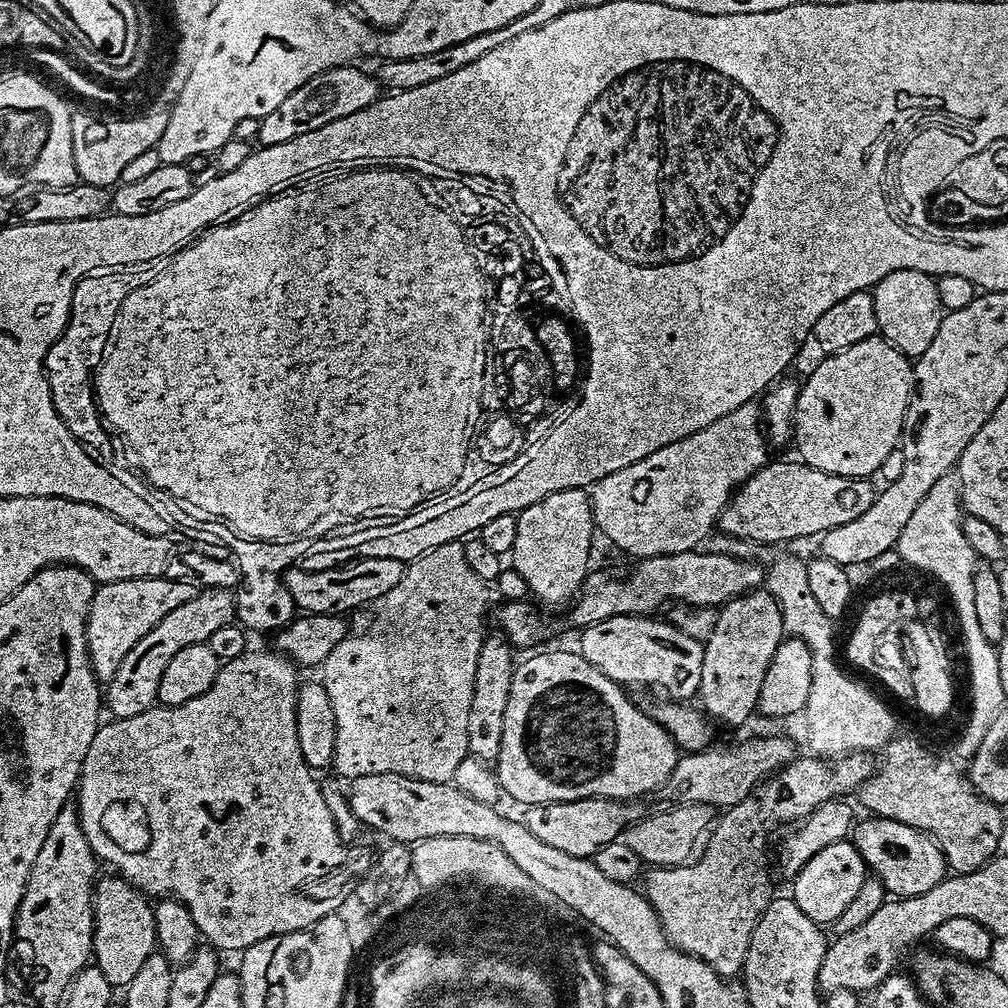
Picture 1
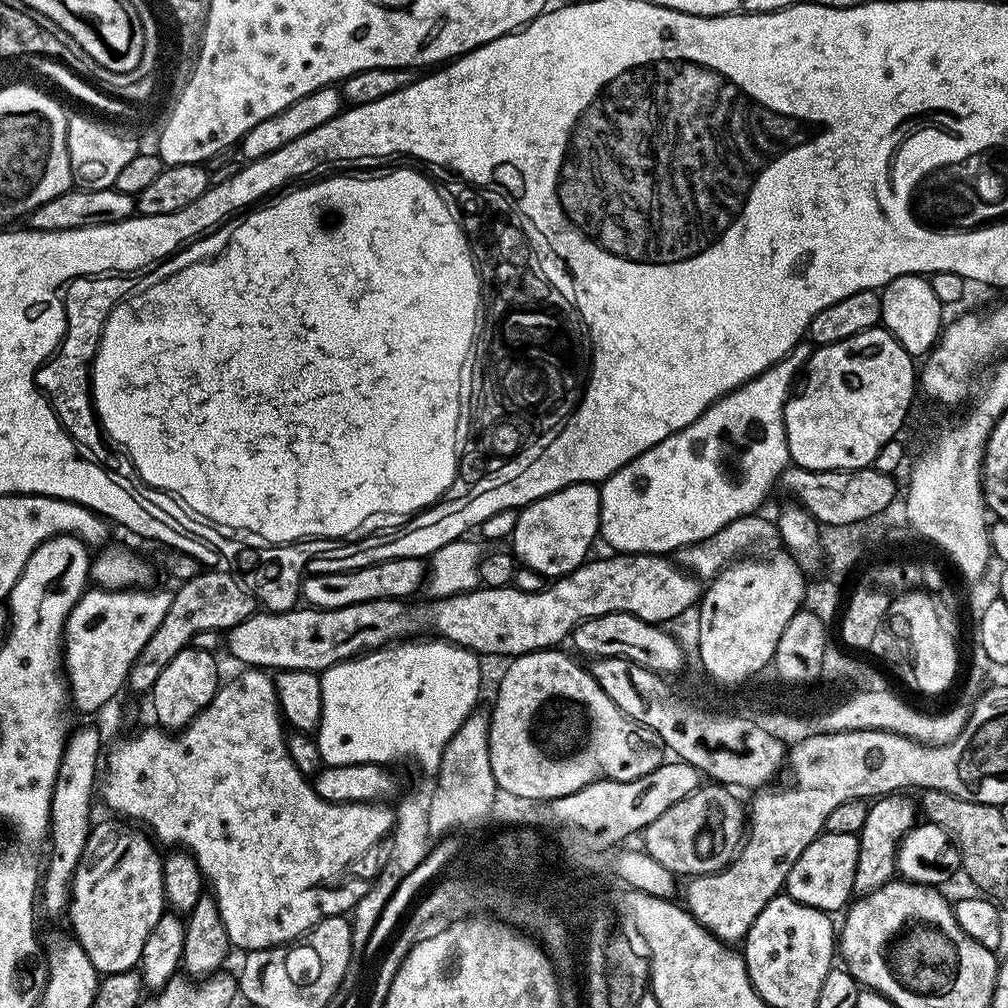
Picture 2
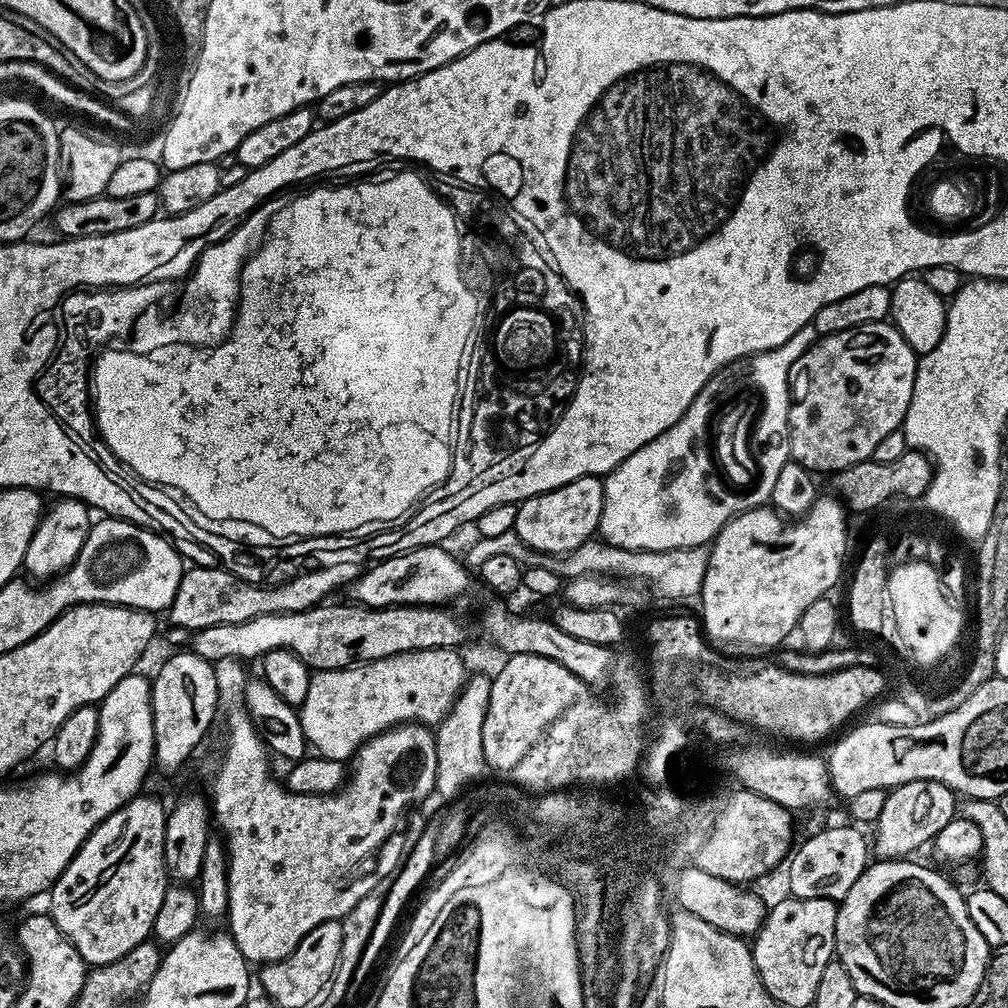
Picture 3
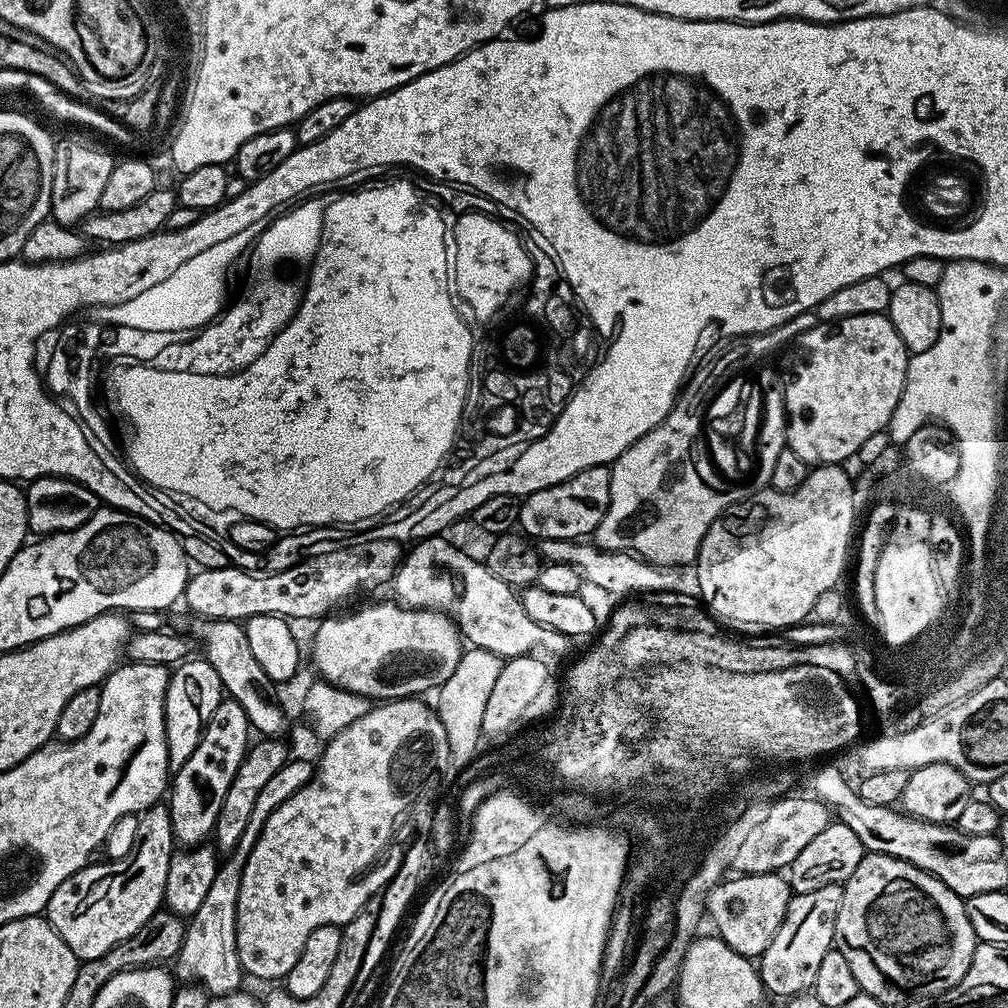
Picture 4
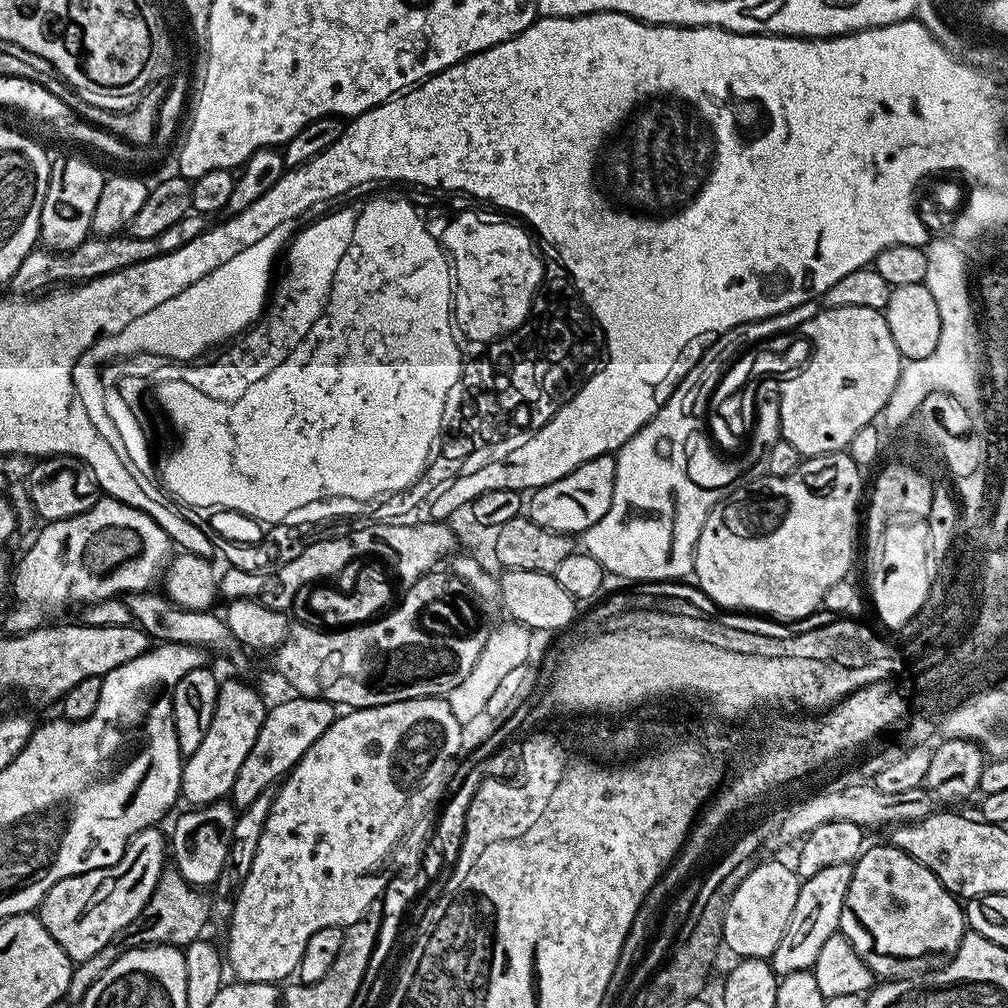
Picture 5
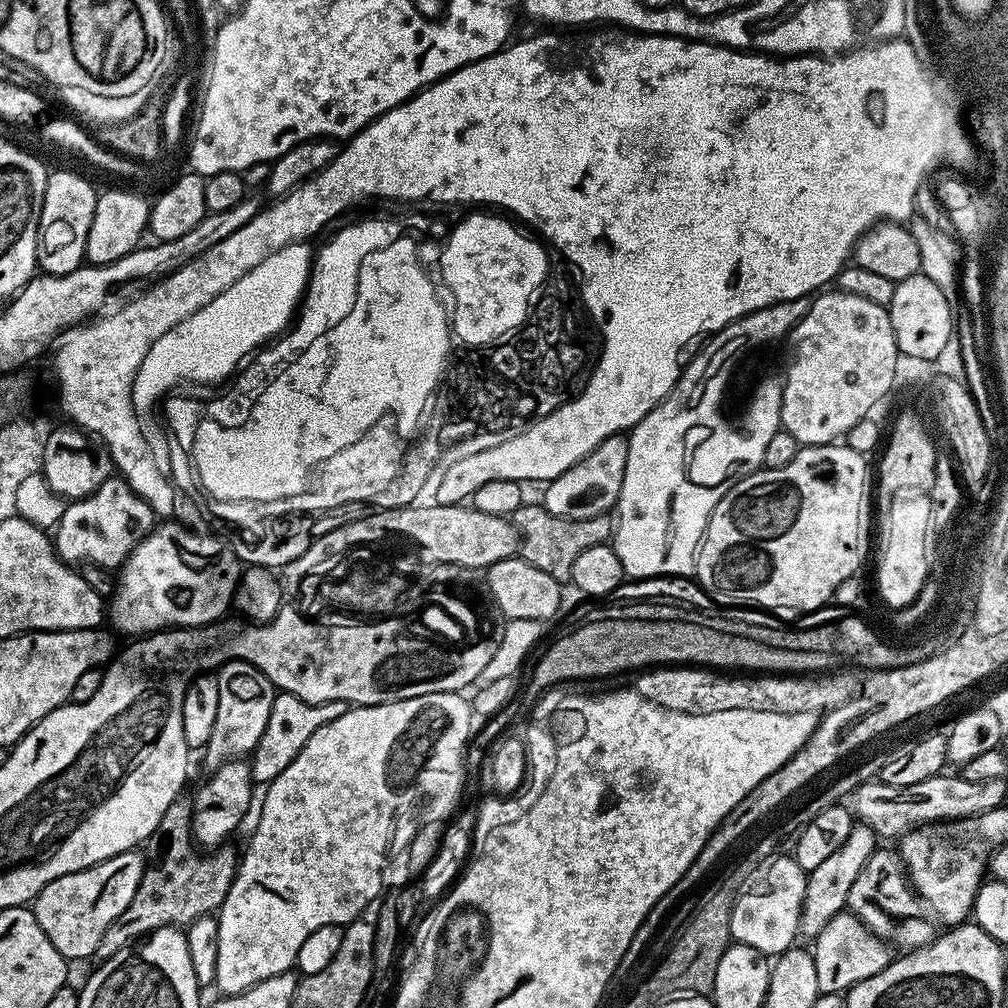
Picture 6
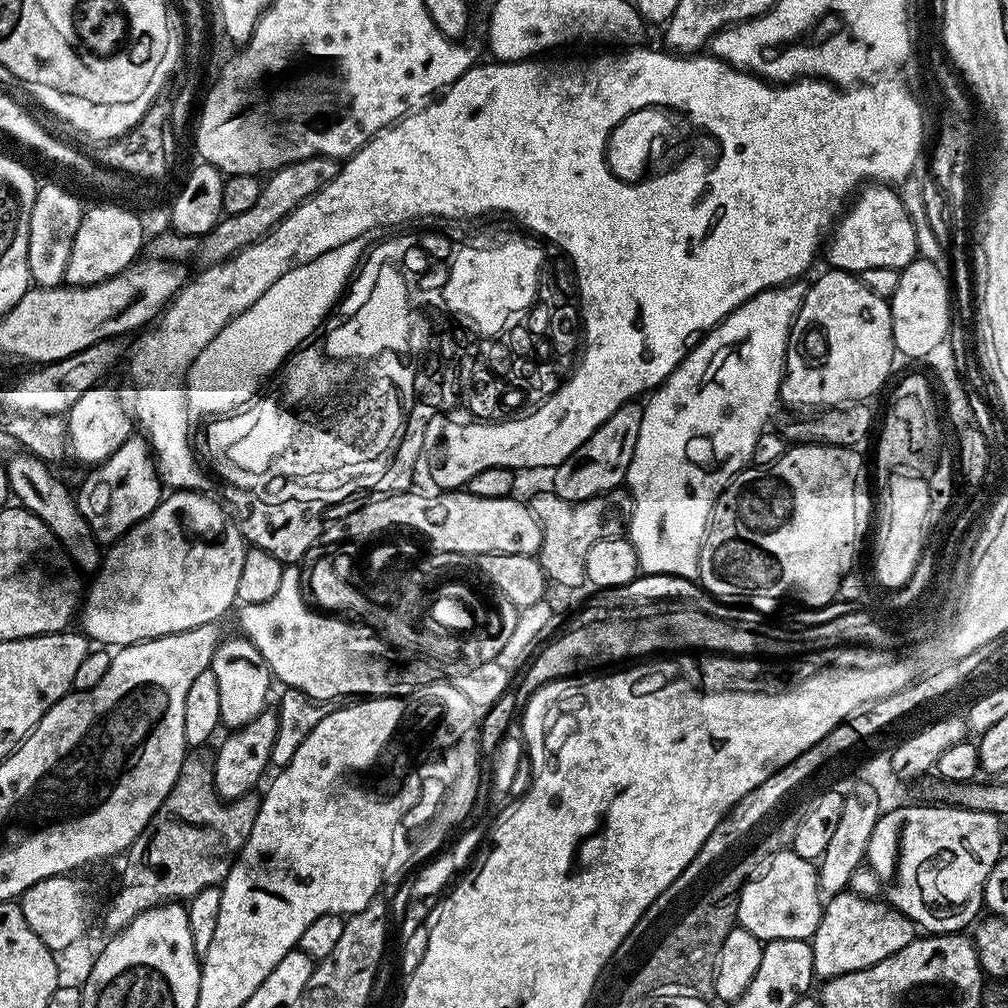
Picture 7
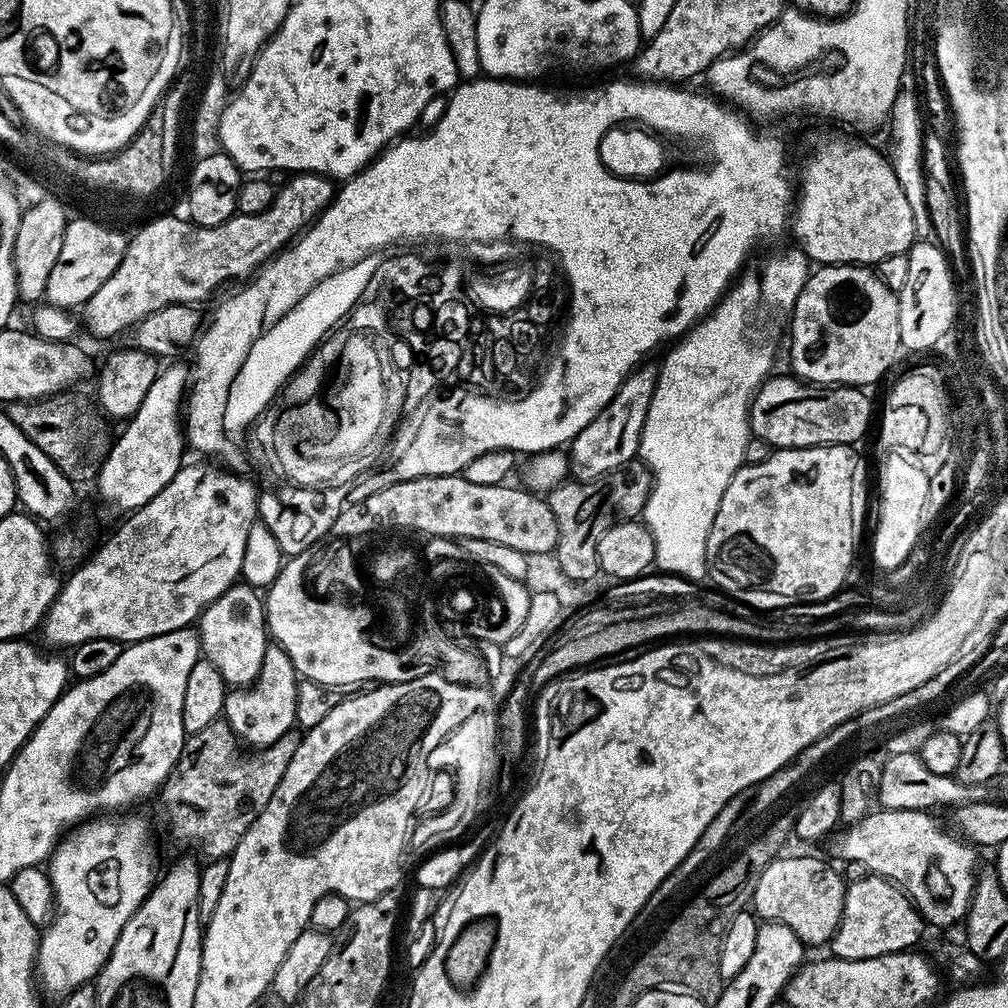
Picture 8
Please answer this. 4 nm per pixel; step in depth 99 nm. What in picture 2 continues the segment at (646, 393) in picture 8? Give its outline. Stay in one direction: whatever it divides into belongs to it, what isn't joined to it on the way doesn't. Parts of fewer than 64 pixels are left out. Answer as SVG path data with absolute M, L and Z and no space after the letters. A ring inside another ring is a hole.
M595 483L591 484L571 484L570 486L566 486L562 490L554 490L550 494L546 494L542 498L538 498L534 502L530 502L529 504L524 505L523 508L519 509L516 514L516 525L514 526L514 530L512 531L512 535L510 537L510 548L514 553L517 561L523 567L529 568L530 570L534 570L535 572L540 573L541 576L545 578L555 578L558 576L565 576L566 574L570 574L572 571L577 568L578 565L583 564L585 560L589 559L590 553L588 552L592 548L592 543L595 540L598 540L600 536L600 489L597 487Z

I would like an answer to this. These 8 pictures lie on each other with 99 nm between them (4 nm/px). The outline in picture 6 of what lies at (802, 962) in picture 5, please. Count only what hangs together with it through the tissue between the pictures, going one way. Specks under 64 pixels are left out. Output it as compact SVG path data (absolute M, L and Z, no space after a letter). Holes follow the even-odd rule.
M857 823L850 830L846 842L818 866L818 870L808 873L808 885L806 886L806 898L802 902L802 914L800 915L800 936L806 938L815 938L822 926L830 922L839 912L845 911L850 894L850 886L854 886L854 878L866 866L868 859L878 847L878 837L876 833L870 831L865 824Z

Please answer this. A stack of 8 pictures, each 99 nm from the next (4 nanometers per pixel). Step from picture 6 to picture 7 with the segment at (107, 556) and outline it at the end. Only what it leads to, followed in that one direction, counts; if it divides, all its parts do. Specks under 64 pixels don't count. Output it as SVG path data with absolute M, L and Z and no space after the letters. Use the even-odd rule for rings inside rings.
M143 435L129 436L125 444L103 464L97 464L75 493L77 510L89 523L89 528L101 545L108 546L127 534L134 525L153 512L162 499L162 483L157 463L150 455L148 441Z

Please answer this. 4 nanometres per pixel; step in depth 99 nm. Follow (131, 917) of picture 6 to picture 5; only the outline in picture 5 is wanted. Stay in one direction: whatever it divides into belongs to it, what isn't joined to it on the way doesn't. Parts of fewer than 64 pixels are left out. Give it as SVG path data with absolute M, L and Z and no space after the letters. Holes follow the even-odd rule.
M165 867L158 878L158 886L154 886L154 894L150 894L150 902L146 902L142 914L138 914L138 918L134 918L130 926L123 928L115 940L102 946L98 954L79 961L73 967L67 999L79 1002L86 990L90 990L90 986L94 986L94 982L98 982L98 978L102 978L102 974L106 974L106 970L110 970L110 966L118 962L120 955L131 948L148 948L151 944L172 944L175 948L183 949L190 942L201 939L205 935L204 927L212 916L212 904L203 894L205 893L199 887L184 881L176 867Z

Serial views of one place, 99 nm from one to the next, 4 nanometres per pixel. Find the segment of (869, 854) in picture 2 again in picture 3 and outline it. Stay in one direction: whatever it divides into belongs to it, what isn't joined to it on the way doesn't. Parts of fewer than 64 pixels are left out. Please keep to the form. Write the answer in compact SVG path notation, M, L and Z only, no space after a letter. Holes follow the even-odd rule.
M915 780L891 789L874 825L876 836L872 838L873 853L879 859L903 859L909 857L916 848L925 843L926 845L931 843L940 830L957 817L958 804L956 808L956 800L958 801L957 795L951 788L945 784L929 780Z

